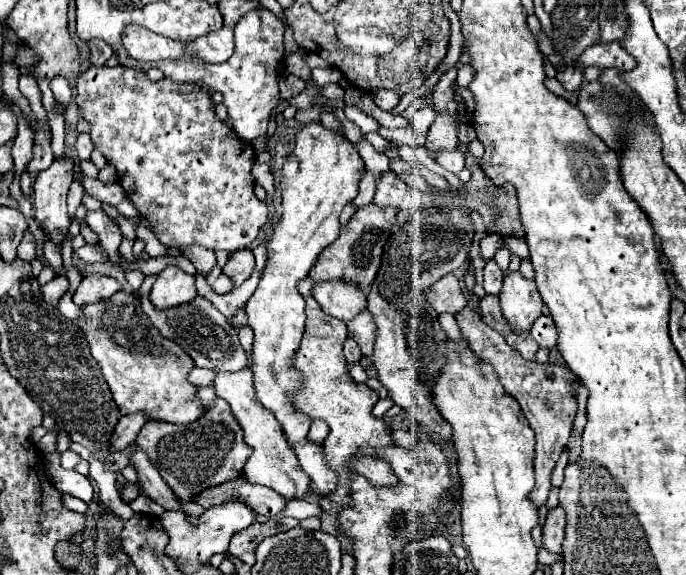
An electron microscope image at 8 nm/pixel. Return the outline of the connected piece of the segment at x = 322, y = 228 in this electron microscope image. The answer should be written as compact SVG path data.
M320 122L316 124L308 124L304 126L294 142L294 150L290 152L290 156L286 158L284 166L282 166L282 176L280 176L280 188L282 188L282 216L280 220L274 224L274 234L270 236L270 240L266 242L266 250L268 250L268 260L266 266L260 274L260 282L254 290L254 294L246 300L244 314L248 318L248 326L254 332L254 340L252 340L252 372L254 372L254 390L256 390L256 398L268 408L272 410L272 414L276 416L276 420L280 422L288 442L292 444L302 470L310 476L312 484L312 492L320 498L332 494L338 486L338 476L328 468L328 462L324 458L324 450L322 444L310 442L308 440L308 430L310 430L310 418L302 412L298 412L294 408L294 398L298 394L298 390L302 390L302 374L296 372L294 368L294 354L300 346L300 338L304 334L304 298L298 294L296 284L300 278L308 276L310 268L314 266L318 254L332 244L338 234L340 234L340 222L338 216L342 212L342 208L346 204L350 204L356 194L358 194L358 182L364 176L366 168L364 162L360 158L360 154L356 152L356 148L352 146L350 140L322 128Z

